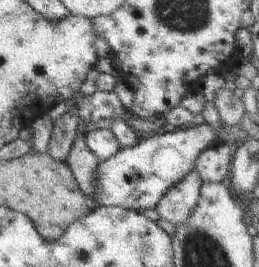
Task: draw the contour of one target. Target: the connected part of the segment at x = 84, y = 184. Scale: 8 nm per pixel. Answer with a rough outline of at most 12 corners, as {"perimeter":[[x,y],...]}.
{"perimeter":[[84,136],[72,145],[72,176],[88,200],[94,195],[100,161]]}

